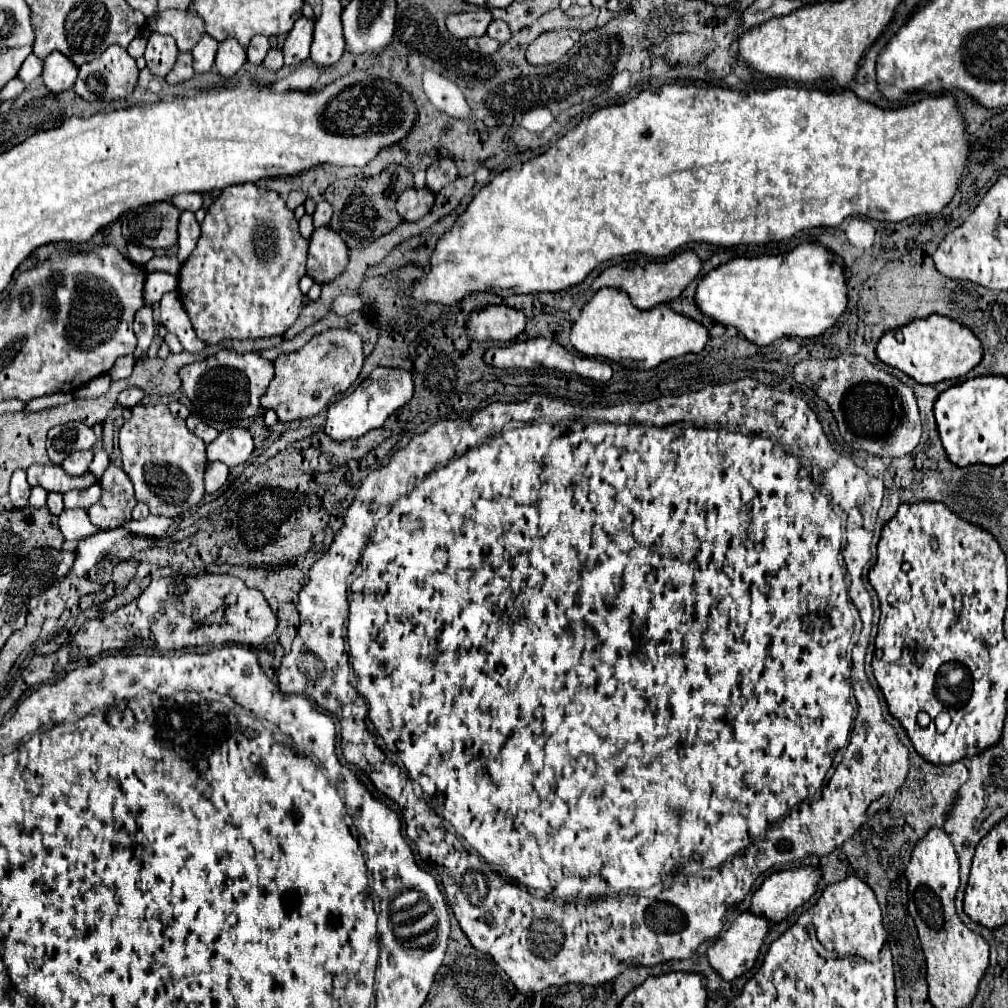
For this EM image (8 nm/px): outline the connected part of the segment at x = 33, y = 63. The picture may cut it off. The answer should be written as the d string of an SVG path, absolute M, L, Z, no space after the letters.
M30 53L30 55L26 57L26 61L22 63L18 77L20 77L24 83L32 83L34 79L40 77L40 73L42 73L42 61L40 61L34 53Z

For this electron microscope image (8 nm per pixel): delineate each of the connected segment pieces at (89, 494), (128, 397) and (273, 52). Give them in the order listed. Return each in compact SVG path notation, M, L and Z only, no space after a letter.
M94 483L92 487L82 489L82 491L74 489L74 491L64 495L64 507L66 509L88 509L90 505L94 505L100 499L101 495L102 487L100 487L100 483Z
M140 389L122 391L122 393L118 395L118 407L128 407L128 409L132 409L134 405L138 405L138 403L142 401L142 397L144 397L144 393L142 393Z
M270 49L270 53L264 59L264 67L270 69L270 71L278 71L278 69L282 69L282 65L284 65L282 51L280 49Z

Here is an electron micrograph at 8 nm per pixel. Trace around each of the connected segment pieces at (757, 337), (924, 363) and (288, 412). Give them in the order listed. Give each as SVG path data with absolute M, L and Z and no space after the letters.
M818 243L798 245L790 253L784 255L772 255L772 257L738 257L734 261L728 261L716 269L712 269L702 281L698 283L694 301L698 313L712 319L714 323L720 323L724 327L738 329L740 335L744 335L750 343L758 347L766 347L776 339L782 337L818 337L828 327L836 323L836 319L846 309L846 281L844 281L844 263L838 255L826 251Z
M930 315L926 319L916 319L886 331L876 345L876 355L882 363L900 369L916 383L924 385L964 377L972 367L978 365L978 359L982 359L982 347L966 327L944 315Z
M328 329L314 335L302 349L280 355L274 361L276 377L270 383L268 393L262 397L262 407L274 409L282 423L294 419L308 419L326 411L346 389L356 381L364 365L362 339L348 329Z

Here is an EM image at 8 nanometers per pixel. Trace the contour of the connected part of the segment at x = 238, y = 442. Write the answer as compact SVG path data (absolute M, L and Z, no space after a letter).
M232 427L228 431L222 431L216 441L212 441L206 447L208 461L222 461L228 467L238 467L246 463L246 459L254 451L252 435L242 427Z

